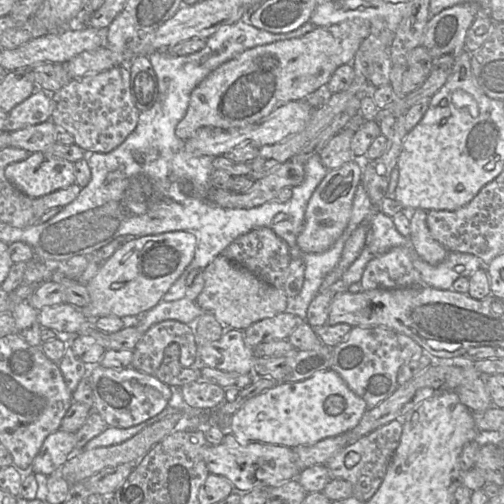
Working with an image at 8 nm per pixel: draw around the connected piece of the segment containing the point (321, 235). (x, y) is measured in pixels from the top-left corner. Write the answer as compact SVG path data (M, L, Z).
M354 159L330 170L313 192L305 210L304 225L296 239L304 253L322 253L330 248L348 225L356 189L362 180L361 160Z

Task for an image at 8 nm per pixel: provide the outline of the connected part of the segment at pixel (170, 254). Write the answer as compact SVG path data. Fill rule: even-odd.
M170 231L129 240L101 264L97 274L86 284L90 302L87 306L79 309L89 320L103 316L117 316L127 323L162 301L164 294L191 263L195 250L196 237L188 231Z

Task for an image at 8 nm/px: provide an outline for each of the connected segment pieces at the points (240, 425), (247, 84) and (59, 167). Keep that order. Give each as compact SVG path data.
M327 369L303 381L278 383L253 397L231 416L229 432L240 443L261 442L294 448L351 430L367 410L366 402L347 386L341 376Z
M355 18L330 26L316 27L301 37L256 46L238 54L213 70L193 89L187 112L176 126L176 136L185 141L199 128L206 126L225 130L243 128L267 117L289 102L304 100L307 95L326 85L338 67L352 63L361 42L370 33L370 22Z
M34 152L23 161L5 168L6 178L21 192L31 198L39 198L76 183L74 163Z

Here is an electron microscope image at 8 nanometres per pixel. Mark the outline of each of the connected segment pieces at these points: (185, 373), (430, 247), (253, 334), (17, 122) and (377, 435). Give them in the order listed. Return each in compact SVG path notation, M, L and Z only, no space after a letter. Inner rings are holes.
M178 344L169 345L164 351L164 358L155 373L161 382L177 391L184 385L201 380L201 367L195 365L189 368L181 366L179 361L180 348Z
M423 209L409 211L409 239L417 255L431 265L437 265L445 260L449 251L436 241L427 226L427 213Z
M287 312L262 319L243 330L244 342L246 346L253 349L261 343L287 340L292 331L302 321L298 316Z
M37 89L26 100L8 112L4 131L13 132L46 122L51 119L52 112L52 96Z
M395 419L346 446L325 463L331 477L350 482L353 488L352 496L365 503L376 493L382 483L390 460L399 445L402 429L402 420ZM350 452L358 453L360 460L356 465L348 468L345 465L345 458Z

